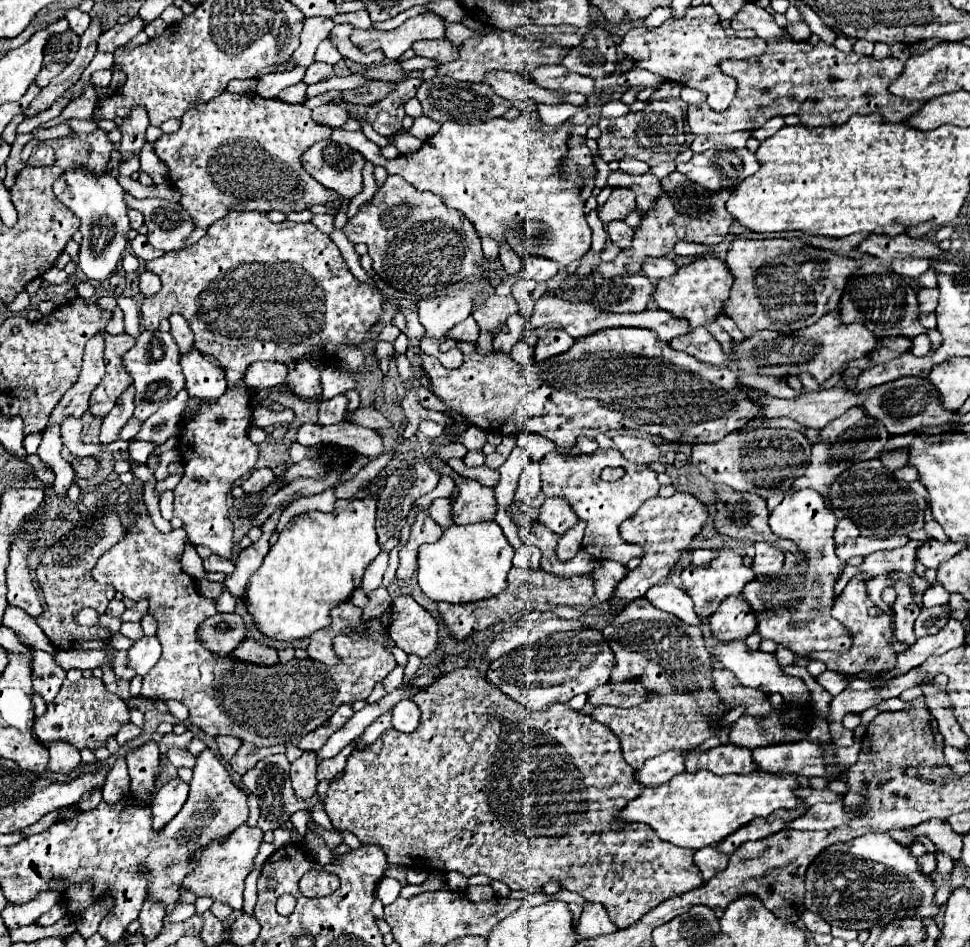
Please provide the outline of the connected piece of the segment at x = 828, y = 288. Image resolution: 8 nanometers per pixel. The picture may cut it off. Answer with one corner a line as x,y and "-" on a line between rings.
734,236
730,242
726,264
736,280
722,308
744,336
756,330
780,330
780,322
790,322
792,330
818,322
820,316
838,308
848,278
858,268
856,258
814,248
800,238
752,240
744,236

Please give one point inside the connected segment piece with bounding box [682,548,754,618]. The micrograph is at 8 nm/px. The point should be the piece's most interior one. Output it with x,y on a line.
725,575

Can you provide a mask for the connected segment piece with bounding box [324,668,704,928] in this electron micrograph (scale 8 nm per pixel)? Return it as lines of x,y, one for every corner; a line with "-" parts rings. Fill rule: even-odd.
458,668
440,676
432,686
422,688
414,696
414,702
422,712
420,726
410,734
390,728
382,732
382,736
366,750
354,750
348,756
344,774
334,782
330,782
324,798
324,808
332,826
338,830
350,830
352,834
356,834
360,842
378,844
386,852
386,858
390,864
398,864
404,868
420,868
420,870
442,870
442,872
458,870
466,878
474,874
484,874
492,880
504,882
510,890
524,890
528,894
542,892
544,884
548,882
560,882
562,888
582,894
588,902
600,902
608,910
610,920
618,928
628,928
660,902
672,896
690,892
692,888
698,888
704,882
698,866
692,860
694,850
680,848
676,844
668,844
666,840
660,840
656,832
652,832
652,828
648,828
646,824
630,824
630,822
618,820
618,814
626,808
626,804
632,798
636,798
644,790
644,786
636,780
636,770
630,764
626,764
626,760
622,758
618,736
604,724
596,722
592,716
580,714
572,710
568,704
552,704
548,710
530,712
522,704
504,696
504,692
500,692
500,688
490,684
488,678
482,676
476,668

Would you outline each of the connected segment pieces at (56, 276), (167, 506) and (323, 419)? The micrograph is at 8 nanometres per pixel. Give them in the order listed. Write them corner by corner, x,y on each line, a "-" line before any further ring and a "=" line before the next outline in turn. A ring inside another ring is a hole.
53,266
48,272
45,272
42,279
49,282
52,285
60,285
63,281
66,281
68,274
63,269
59,269
=
164,492
159,497
159,508
164,516
164,520
172,520
172,500
174,500
174,494
172,492
=
342,394
334,396
330,402
320,402
318,424
320,426
340,424
344,420
344,414
346,414
346,404
348,404
348,400

